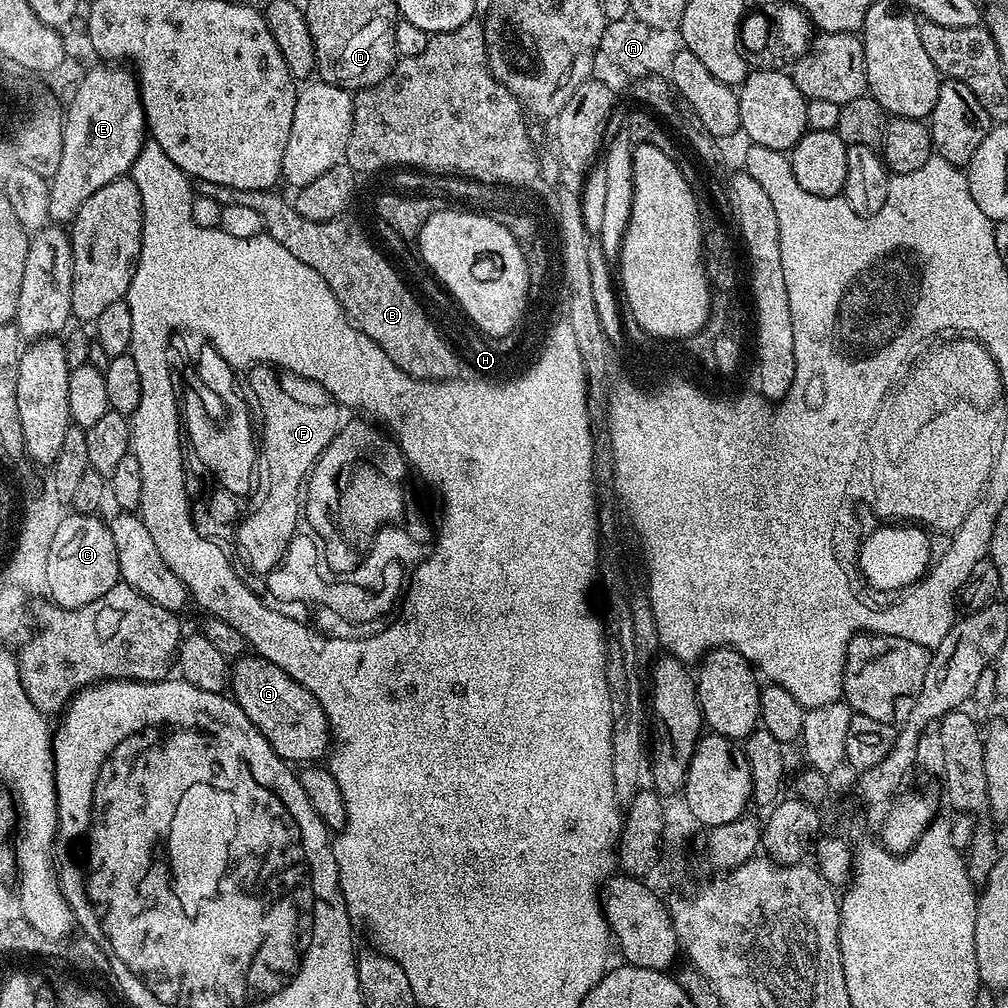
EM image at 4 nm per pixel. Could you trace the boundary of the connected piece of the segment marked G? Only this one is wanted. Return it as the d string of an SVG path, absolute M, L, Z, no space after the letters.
M245 654L230 668L230 695L254 722L254 726L270 742L281 760L292 766L308 766L329 755L328 719L314 694L290 678L274 662L255 654Z

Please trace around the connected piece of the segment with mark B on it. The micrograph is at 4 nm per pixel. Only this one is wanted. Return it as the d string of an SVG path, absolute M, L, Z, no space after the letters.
M205 180L195 181L194 188L199 195L201 192L206 199L217 200L217 205L250 206L250 210L257 211L262 217L267 235L272 236L274 242L286 246L286 250L290 250L290 254L294 254L294 258L298 258L298 262L306 262L306 266L310 266L310 270L318 270L318 274L322 274L326 286L330 286L334 298L338 298L348 319L356 327L361 328L374 342L378 342L378 346L382 346L382 350L386 350L390 362L397 364L406 374L448 376L449 373L456 370L456 360L453 359L452 352L437 339L436 332L429 327L428 321L421 315L420 308L416 307L412 297L408 296L404 287L401 287L400 280L397 279L397 265L392 265L376 249L375 242L354 221L348 220L349 218L341 218L326 222L310 222L310 218L302 218L302 214L298 214L296 205L291 199L283 200L278 194L279 191L276 190L267 192L238 190L234 186L222 186Z

